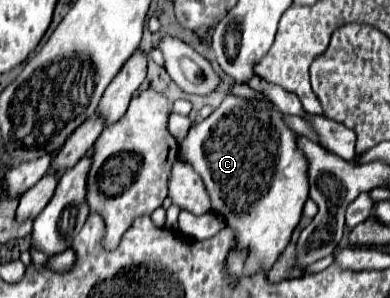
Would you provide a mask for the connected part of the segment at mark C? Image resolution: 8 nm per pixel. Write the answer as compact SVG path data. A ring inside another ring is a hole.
M228 95L210 117L190 127L188 135L180 141L180 155L190 161L204 181L212 209L222 213L226 225L236 231L236 245L228 253L224 273L228 273L234 281L240 281L242 277L270 271L288 247L290 235L300 221L302 205L308 199L308 163L304 163L304 155L296 151L296 133L286 127L280 111L276 111L272 103L252 103L248 99Z

